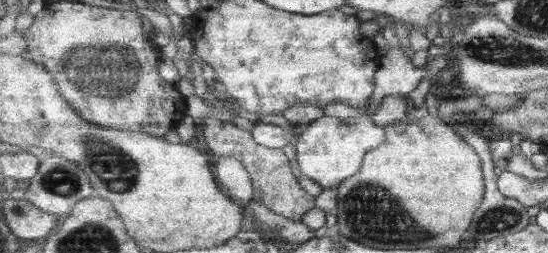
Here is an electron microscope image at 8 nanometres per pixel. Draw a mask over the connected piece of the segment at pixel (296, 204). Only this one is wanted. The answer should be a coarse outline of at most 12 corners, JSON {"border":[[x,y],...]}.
{"border":[[203,119],[216,158],[245,164],[275,212],[302,222],[318,206],[283,149],[252,131]]}

